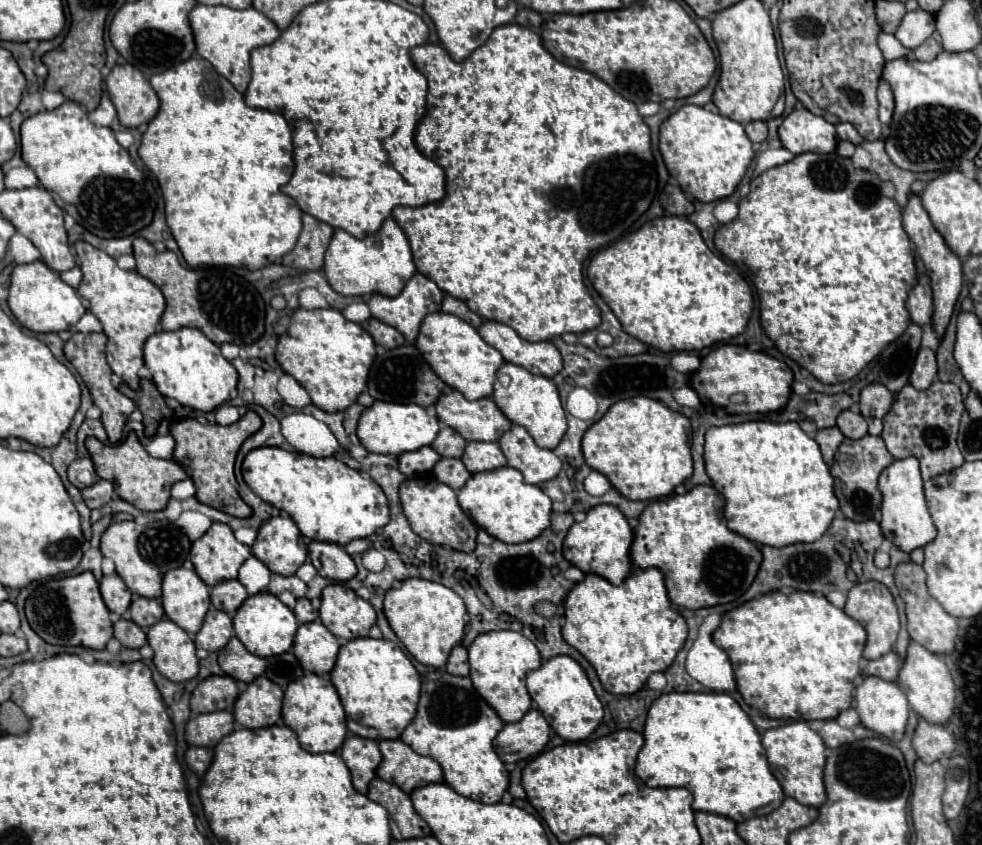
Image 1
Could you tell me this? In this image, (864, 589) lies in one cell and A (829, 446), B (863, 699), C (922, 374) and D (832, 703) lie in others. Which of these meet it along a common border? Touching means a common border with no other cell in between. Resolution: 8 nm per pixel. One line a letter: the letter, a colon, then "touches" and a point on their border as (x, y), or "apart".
A: apart
B: apart
C: apart
D: touches (864, 629)

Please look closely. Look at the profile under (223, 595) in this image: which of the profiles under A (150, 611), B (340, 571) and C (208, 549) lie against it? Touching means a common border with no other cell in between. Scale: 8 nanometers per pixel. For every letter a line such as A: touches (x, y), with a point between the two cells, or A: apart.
A: apart
B: apart
C: touches (223, 581)

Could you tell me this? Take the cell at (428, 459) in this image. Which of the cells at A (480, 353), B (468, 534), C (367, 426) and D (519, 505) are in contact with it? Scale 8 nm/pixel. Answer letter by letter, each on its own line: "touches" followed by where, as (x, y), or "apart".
A: apart
B: touches (418, 474)
C: touches (414, 450)
D: apart

